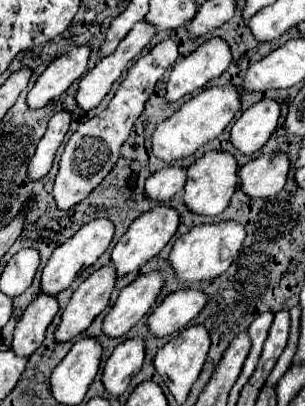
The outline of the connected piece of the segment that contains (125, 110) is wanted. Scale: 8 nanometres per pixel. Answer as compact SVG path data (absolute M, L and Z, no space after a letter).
M171 39L157 43L147 55L141 55L129 67L127 77L121 81L115 97L109 103L109 107L103 113L95 115L93 119L83 121L77 127L77 131L69 137L69 141L63 149L63 155L59 161L59 173L57 173L55 185L53 185L53 199L55 199L57 209L65 211L65 209L71 209L73 205L81 203L107 177L107 173L111 171L111 167L119 159L119 149L125 143L125 139L129 137L133 123L143 113L145 101L153 93L155 83L175 63L177 55L179 55L177 45Z

